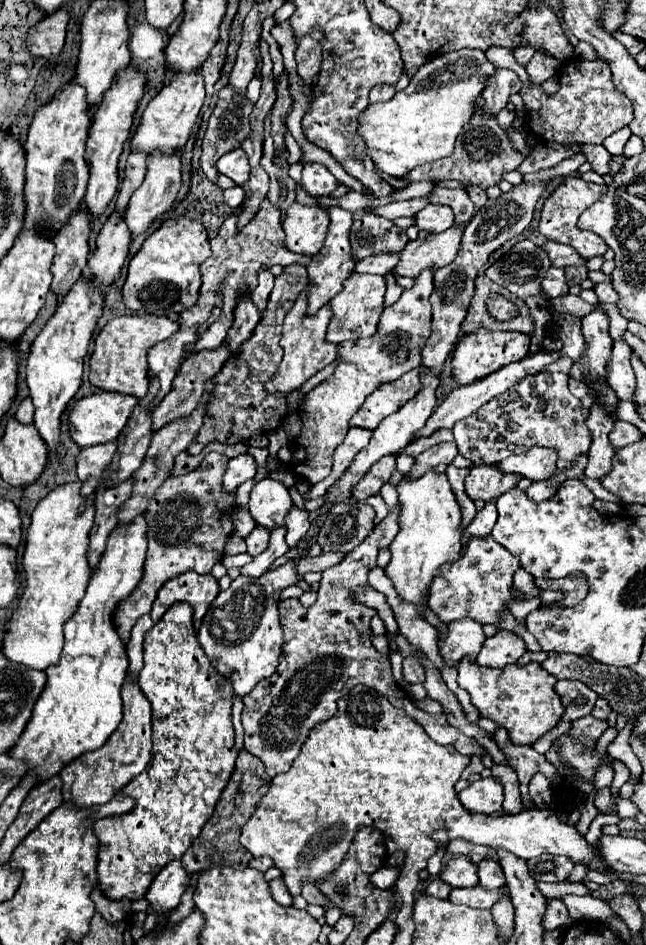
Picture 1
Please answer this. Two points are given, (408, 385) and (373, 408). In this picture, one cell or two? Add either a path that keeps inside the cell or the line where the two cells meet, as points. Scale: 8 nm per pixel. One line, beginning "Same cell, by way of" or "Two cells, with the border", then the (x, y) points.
Same cell, by way of (375, 409)

